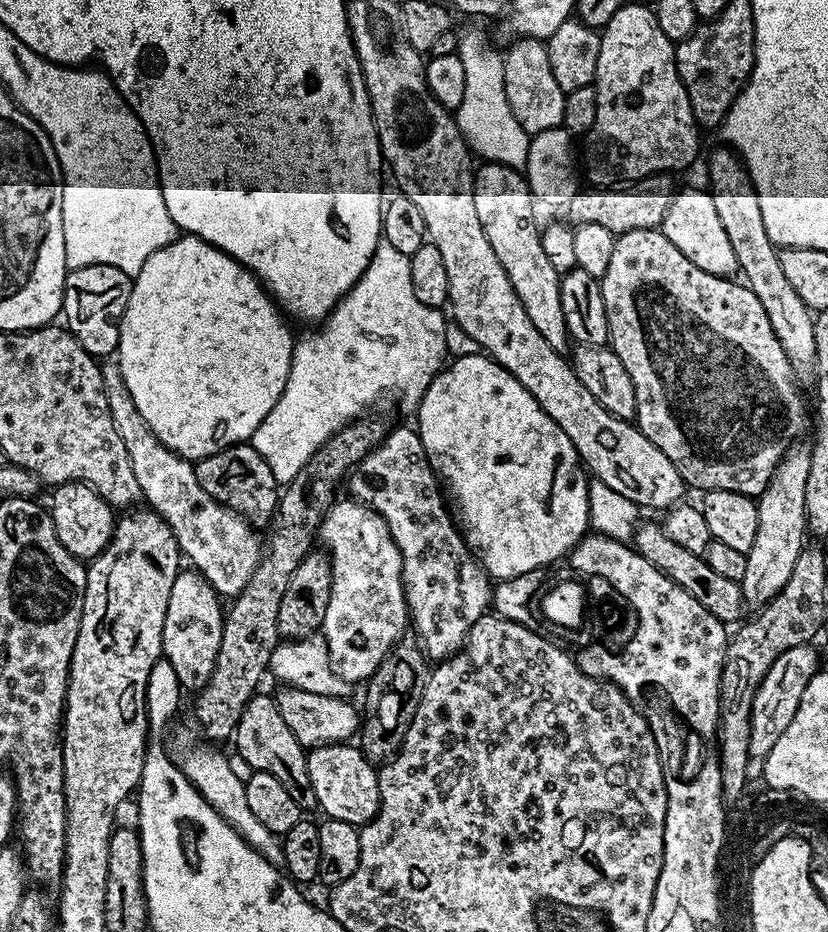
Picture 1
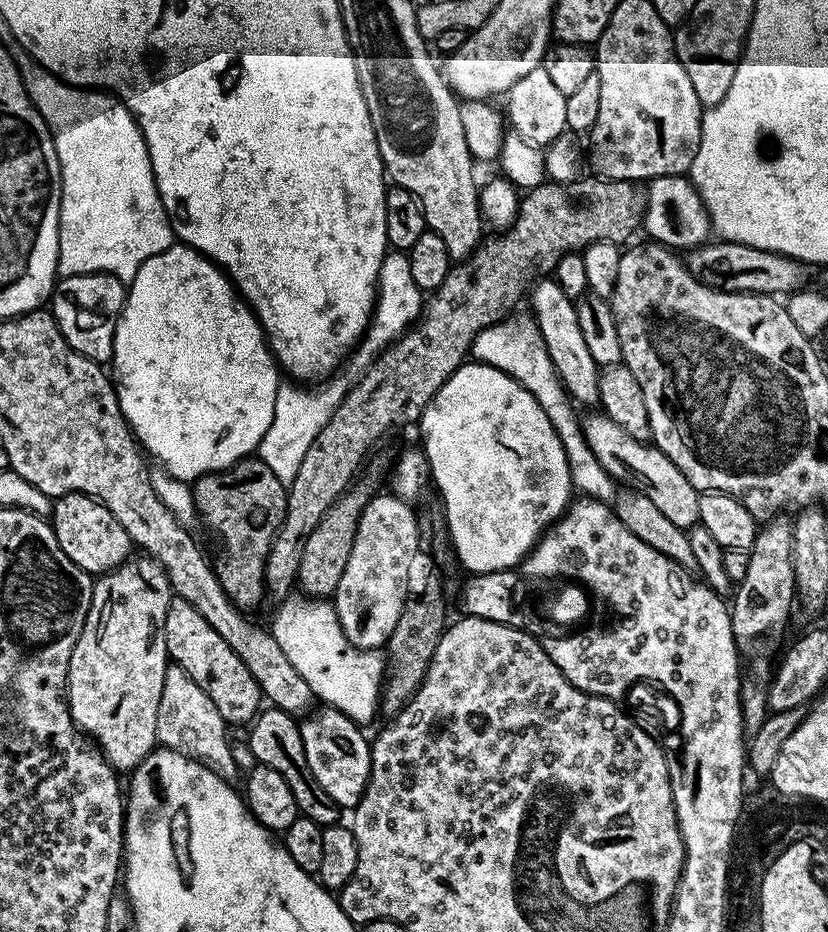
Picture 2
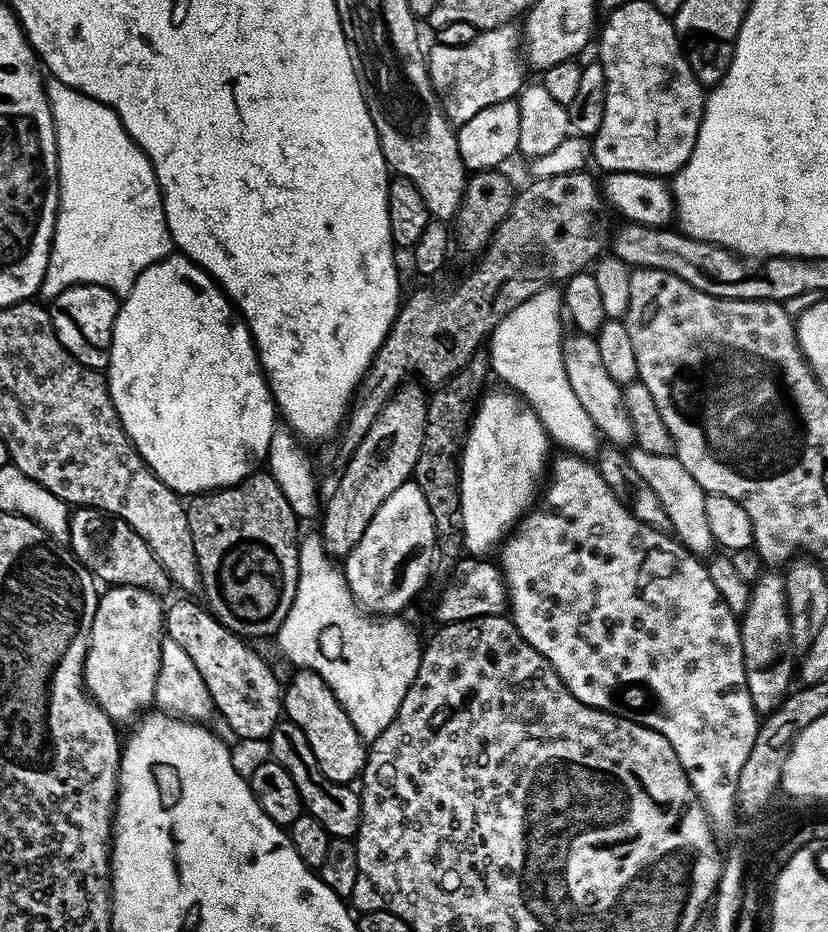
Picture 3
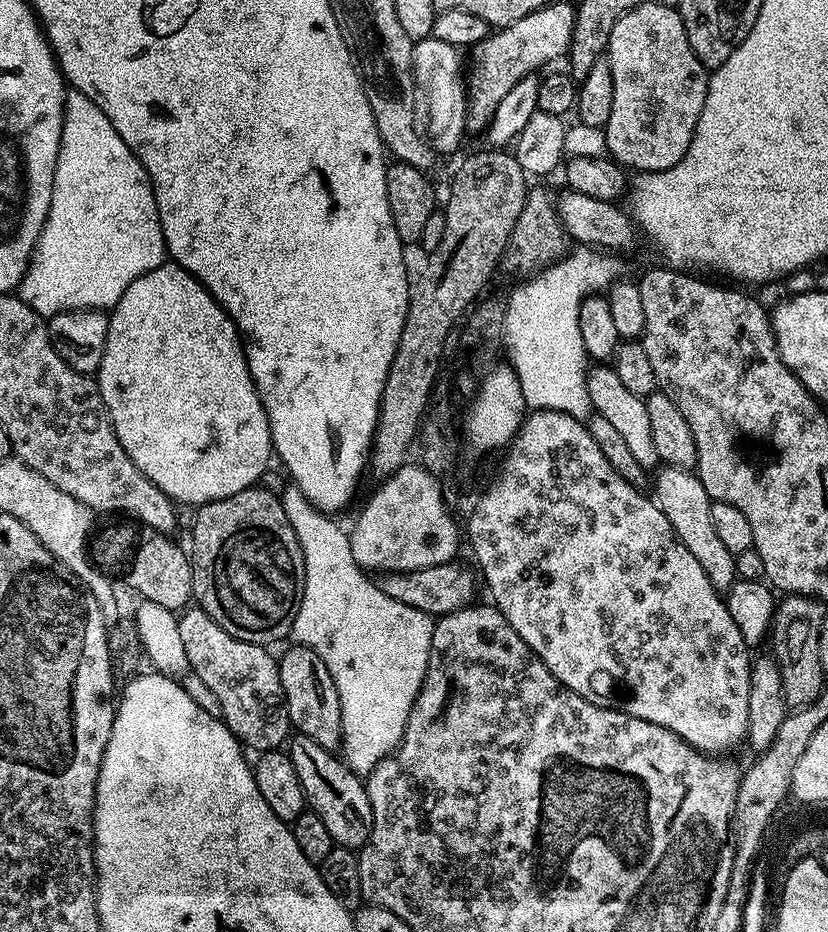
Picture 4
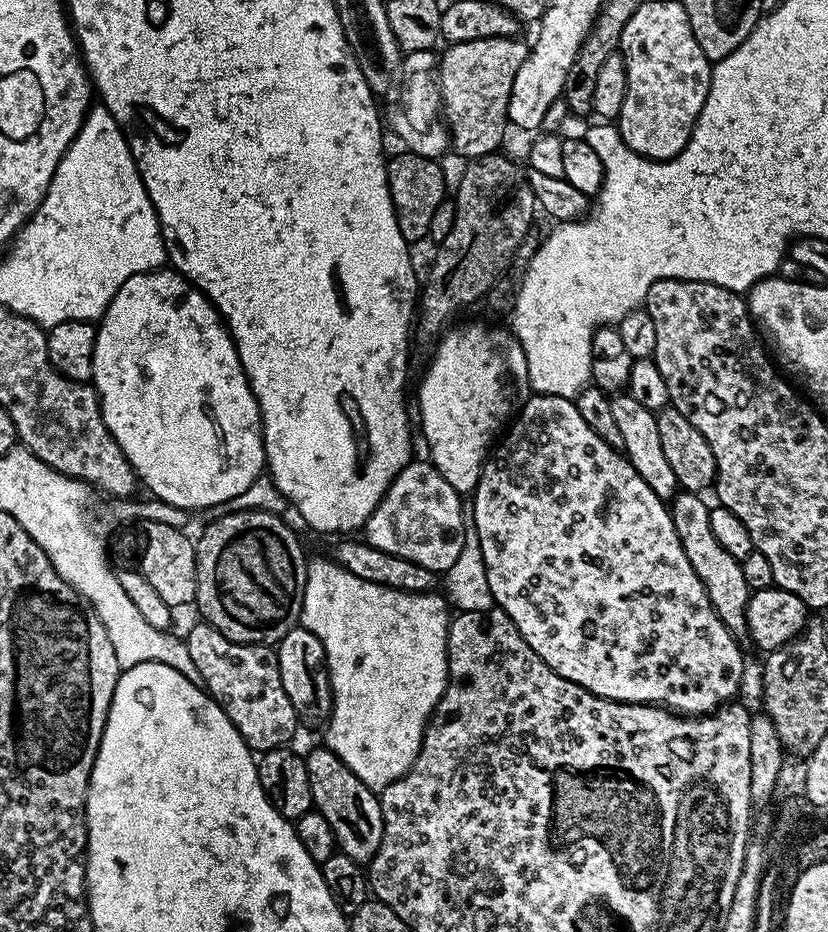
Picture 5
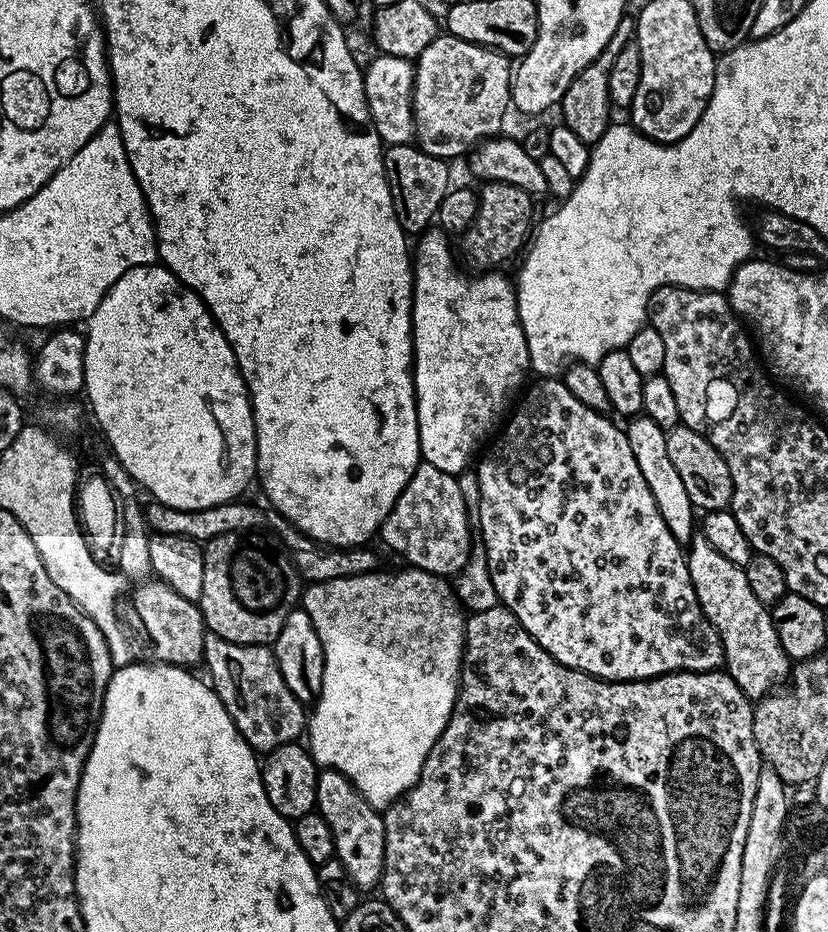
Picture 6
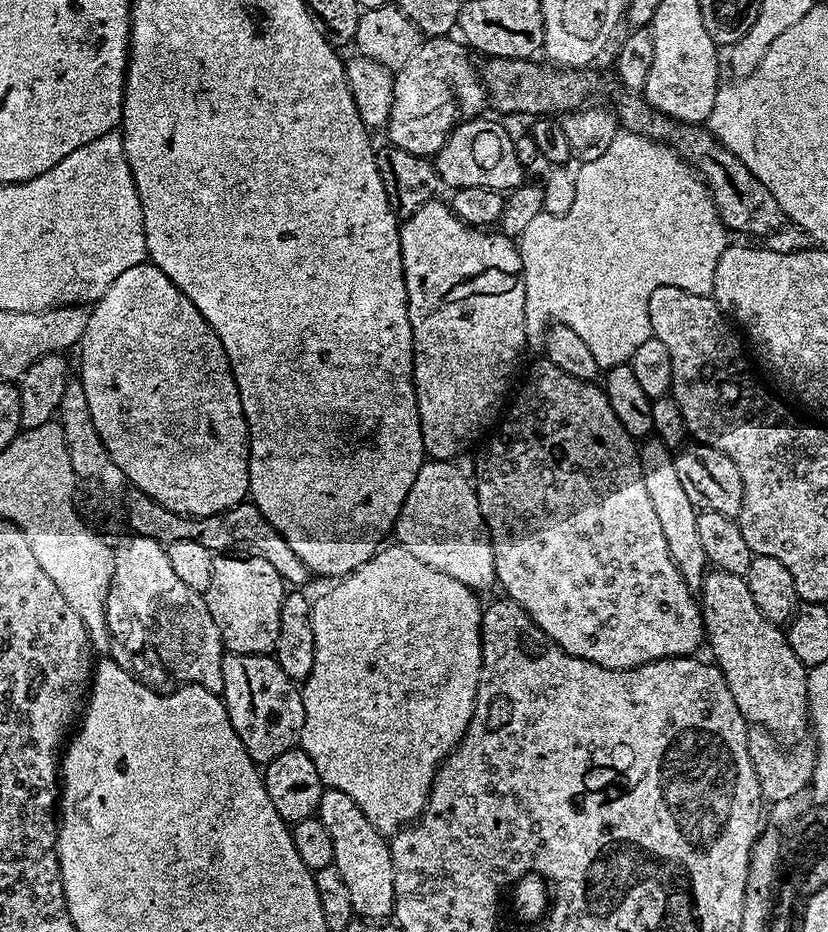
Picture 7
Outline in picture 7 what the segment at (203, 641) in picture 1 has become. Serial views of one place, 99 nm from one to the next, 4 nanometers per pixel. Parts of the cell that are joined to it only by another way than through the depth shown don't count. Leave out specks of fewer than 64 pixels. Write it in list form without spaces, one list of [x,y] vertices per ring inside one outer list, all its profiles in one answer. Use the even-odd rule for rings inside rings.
[[[238,654],[225,655],[222,661],[222,699],[228,711],[234,734],[246,746],[246,754],[258,766],[267,766],[278,754],[297,747],[302,726],[306,722],[304,694],[297,681],[291,680],[278,666],[275,655]]]

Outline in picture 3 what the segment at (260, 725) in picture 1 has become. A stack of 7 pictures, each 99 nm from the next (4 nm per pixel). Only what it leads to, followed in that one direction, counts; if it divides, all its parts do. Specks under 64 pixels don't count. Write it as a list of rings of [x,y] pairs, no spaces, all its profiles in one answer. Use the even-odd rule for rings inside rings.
[[[281,719],[269,734],[266,741],[271,759],[284,767],[286,774],[294,778],[294,786],[298,786],[300,803],[307,815],[318,818],[328,835],[333,838],[352,838],[360,829],[360,793],[355,787],[332,782],[322,774],[318,766],[318,758],[314,758],[314,750],[310,750],[310,742],[306,742],[306,734],[294,726],[294,722]]]

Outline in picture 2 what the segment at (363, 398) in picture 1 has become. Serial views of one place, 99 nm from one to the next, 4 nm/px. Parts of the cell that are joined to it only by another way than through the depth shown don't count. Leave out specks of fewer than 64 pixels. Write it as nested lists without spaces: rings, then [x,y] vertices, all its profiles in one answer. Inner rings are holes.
[[[400,250],[389,251],[385,255],[384,265],[380,268],[380,283],[376,289],[376,307],[372,313],[372,320],[350,356],[353,373],[359,374],[365,368],[369,368],[381,352],[385,352],[420,319],[421,311],[422,293],[418,286],[414,286],[407,255]],[[340,374],[333,375],[327,382],[320,382],[315,386],[281,383],[274,402],[274,418],[271,419],[270,429],[263,435],[256,452],[258,458],[266,462],[266,466],[270,467],[274,476],[286,488],[292,484],[306,451],[310,448],[310,443],[314,442],[323,426],[328,424],[349,387],[349,381],[344,381]]]

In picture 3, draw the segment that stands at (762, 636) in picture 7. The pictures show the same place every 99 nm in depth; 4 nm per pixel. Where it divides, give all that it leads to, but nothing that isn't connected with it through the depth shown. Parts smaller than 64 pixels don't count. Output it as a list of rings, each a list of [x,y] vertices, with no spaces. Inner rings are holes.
[[[633,447],[631,451],[627,453],[630,466],[634,466],[634,470],[638,470],[641,475],[642,482],[646,482],[646,486],[650,486],[654,494],[658,494],[658,502],[662,502],[662,510],[666,510],[671,535],[693,556],[711,557],[717,543],[714,534],[710,534],[706,519],[706,493],[702,486],[698,486],[698,482],[694,482],[690,470],[686,470],[686,466],[682,466],[682,462],[676,459],[675,455],[650,454],[637,447]]]

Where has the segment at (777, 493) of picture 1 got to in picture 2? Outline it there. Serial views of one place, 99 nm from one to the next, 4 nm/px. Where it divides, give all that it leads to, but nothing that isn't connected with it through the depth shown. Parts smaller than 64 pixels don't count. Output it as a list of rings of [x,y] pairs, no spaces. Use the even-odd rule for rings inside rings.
[[[784,518],[767,521],[757,531],[748,557],[750,567],[746,569],[746,578],[735,585],[734,595],[731,597],[733,600],[730,600],[732,633],[736,639],[736,650],[745,661],[764,660],[785,647],[784,631],[792,616],[792,604],[794,608],[797,603],[791,523],[787,519],[784,521]]]

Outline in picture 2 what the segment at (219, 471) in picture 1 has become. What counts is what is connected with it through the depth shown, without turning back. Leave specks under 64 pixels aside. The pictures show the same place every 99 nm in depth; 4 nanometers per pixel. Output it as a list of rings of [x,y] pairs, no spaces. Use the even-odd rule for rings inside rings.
[[[245,458],[231,468],[223,468],[221,472],[207,472],[206,475],[199,476],[191,485],[191,490],[199,519],[202,524],[204,520],[205,526],[210,531],[216,532],[221,546],[224,547],[224,557],[214,564],[222,590],[226,590],[230,602],[241,610],[258,607],[263,602],[264,596],[266,597],[264,571],[268,555],[286,514],[288,505],[286,487],[274,476],[266,462],[259,458]]]

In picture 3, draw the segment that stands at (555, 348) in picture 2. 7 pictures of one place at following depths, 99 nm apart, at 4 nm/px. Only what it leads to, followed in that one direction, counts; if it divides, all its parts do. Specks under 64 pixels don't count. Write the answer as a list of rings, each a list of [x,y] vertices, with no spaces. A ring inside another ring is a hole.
[[[565,335],[562,362],[566,366],[566,378],[570,378],[570,388],[574,390],[574,394],[578,394],[578,402],[582,402],[586,414],[590,414],[590,422],[594,422],[597,433],[613,445],[631,445],[634,439],[630,426],[630,414],[626,410],[624,401],[624,390],[622,385],[614,382],[614,378],[610,378],[610,373],[606,371],[595,335]]]

